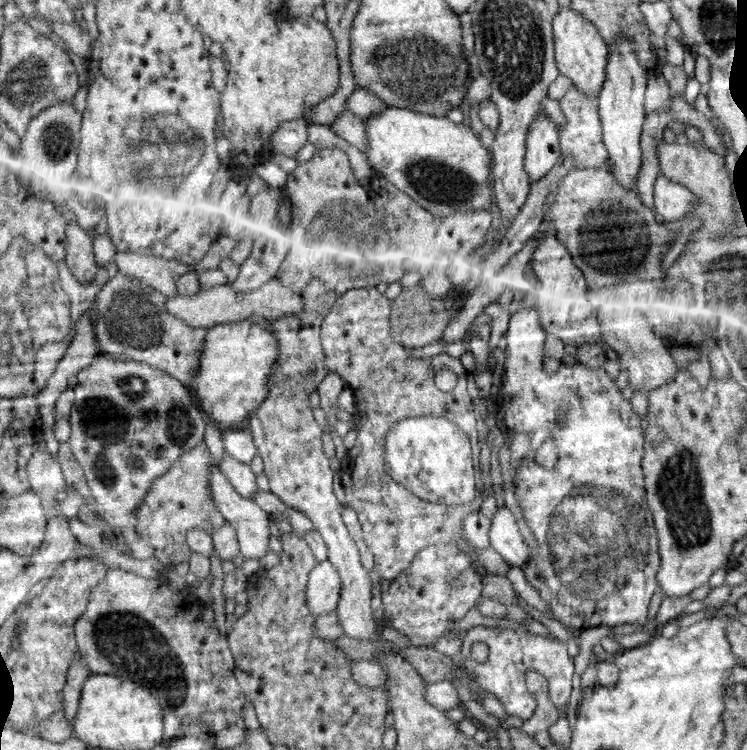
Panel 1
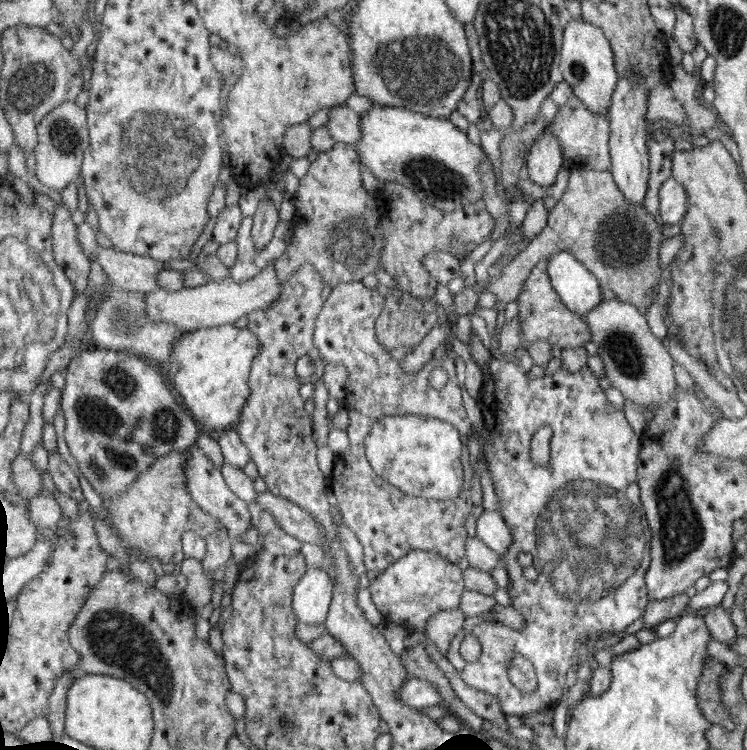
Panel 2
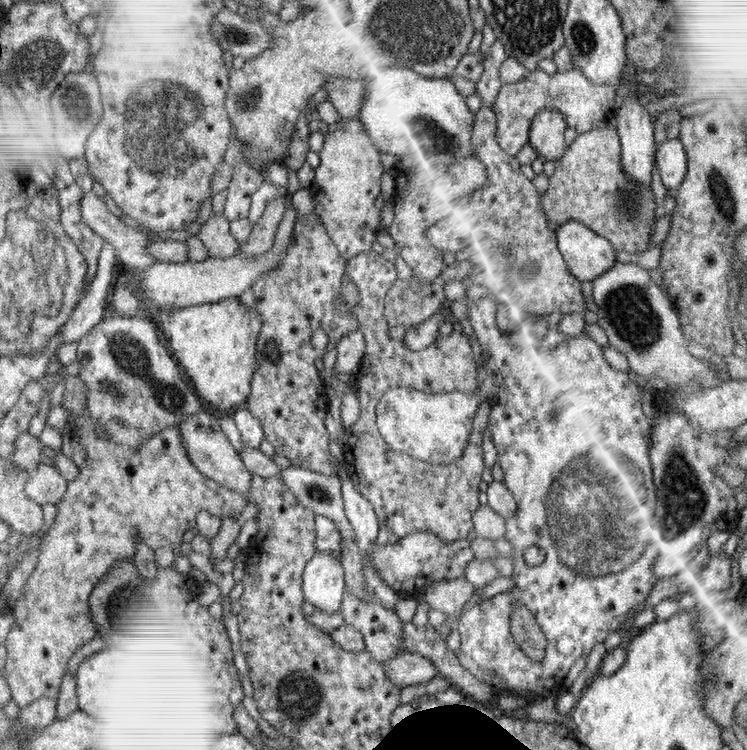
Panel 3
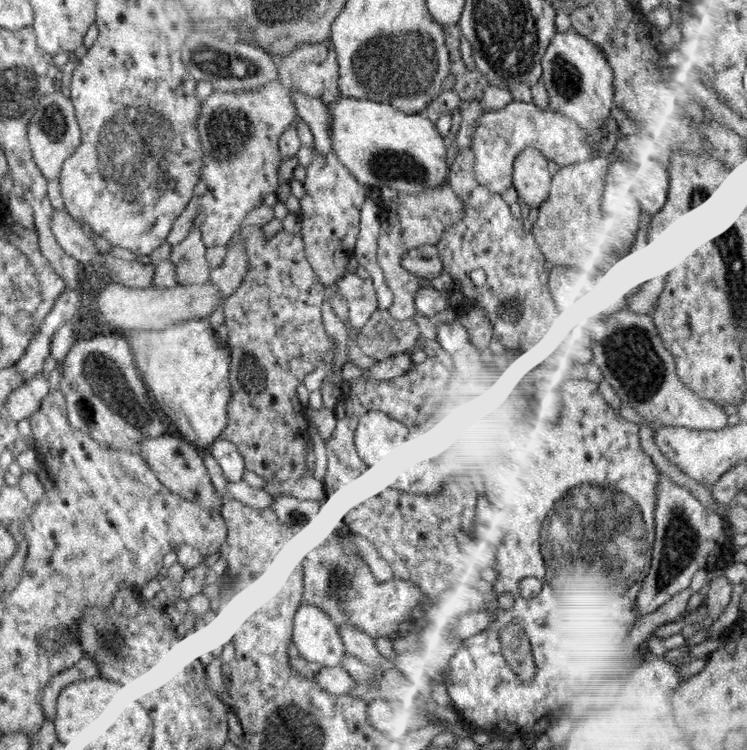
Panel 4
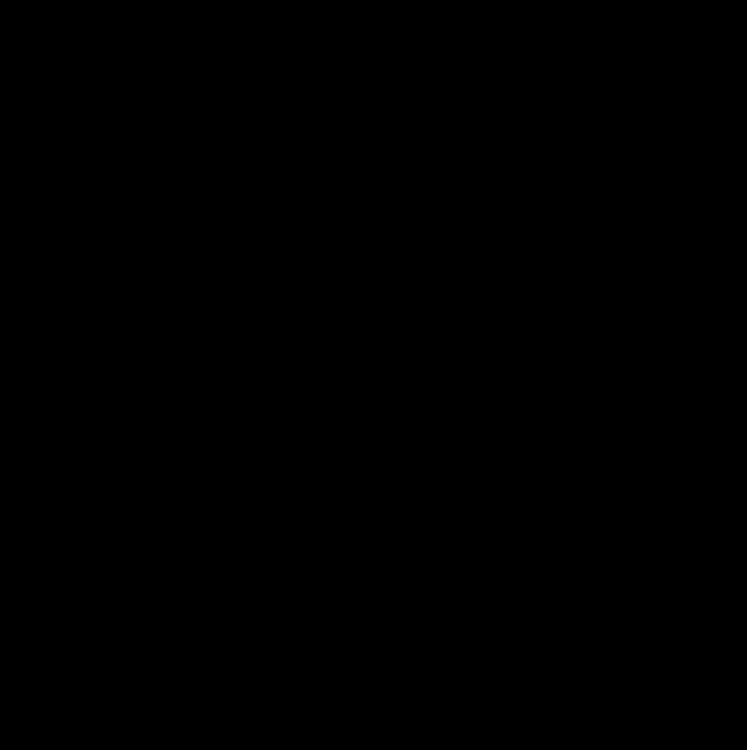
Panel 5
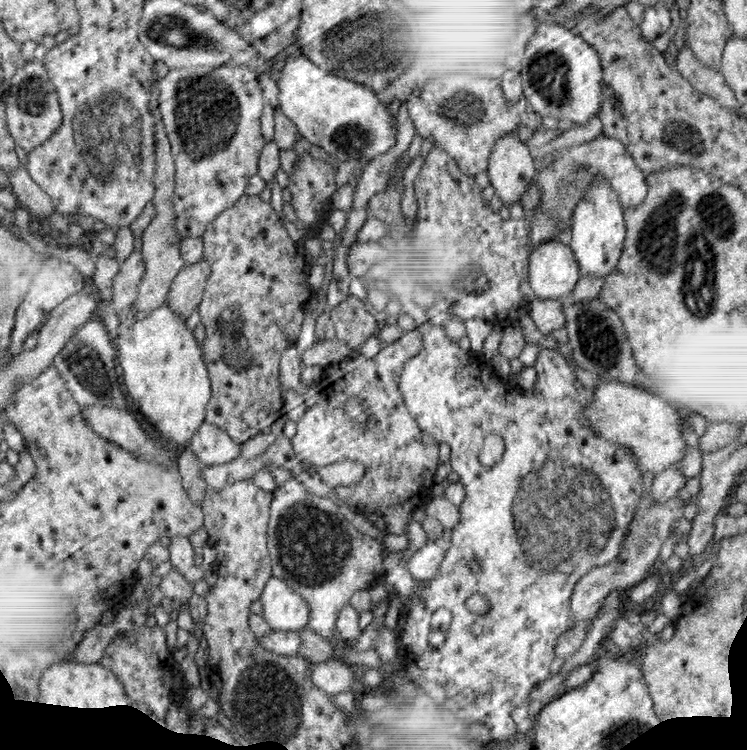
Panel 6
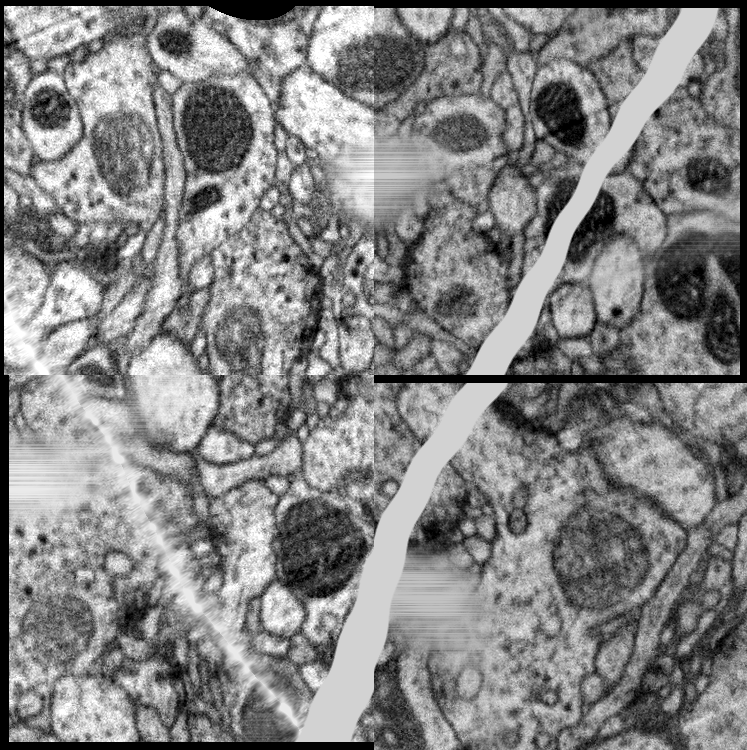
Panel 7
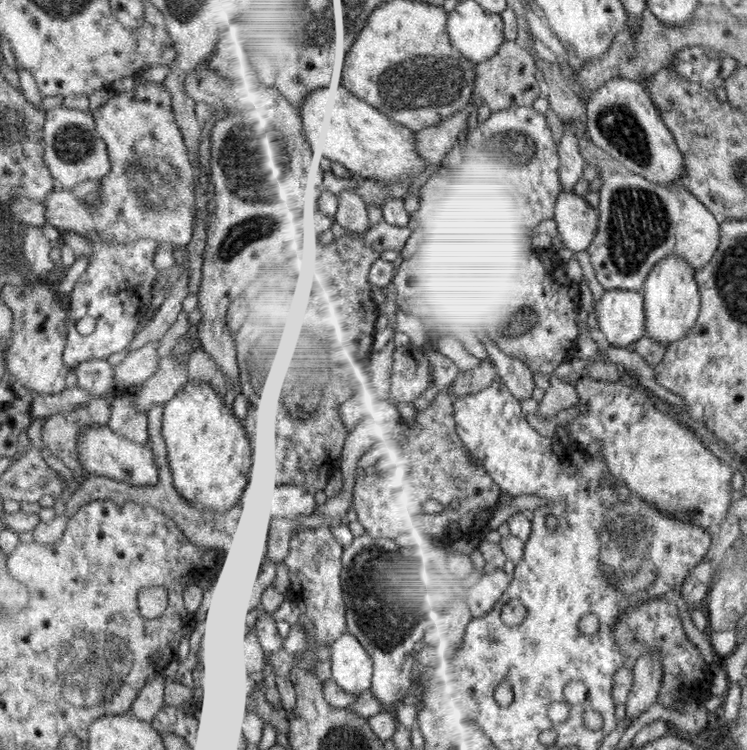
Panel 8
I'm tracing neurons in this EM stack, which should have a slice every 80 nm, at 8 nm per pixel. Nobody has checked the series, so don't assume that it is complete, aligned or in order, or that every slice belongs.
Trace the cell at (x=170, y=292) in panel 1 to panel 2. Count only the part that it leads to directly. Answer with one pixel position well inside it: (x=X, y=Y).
(x=134, y=273)

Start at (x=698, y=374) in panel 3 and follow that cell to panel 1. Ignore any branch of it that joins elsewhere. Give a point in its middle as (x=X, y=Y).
(x=647, y=358)

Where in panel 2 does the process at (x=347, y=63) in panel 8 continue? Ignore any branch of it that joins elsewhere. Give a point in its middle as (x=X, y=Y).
(x=409, y=51)

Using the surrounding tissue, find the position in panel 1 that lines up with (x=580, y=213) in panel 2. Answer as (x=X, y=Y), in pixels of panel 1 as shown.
(x=572, y=211)

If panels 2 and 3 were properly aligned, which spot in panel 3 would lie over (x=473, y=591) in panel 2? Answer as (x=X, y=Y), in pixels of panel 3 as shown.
(x=486, y=564)

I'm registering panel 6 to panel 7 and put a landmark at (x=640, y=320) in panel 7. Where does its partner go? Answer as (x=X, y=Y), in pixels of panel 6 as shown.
(x=618, y=283)

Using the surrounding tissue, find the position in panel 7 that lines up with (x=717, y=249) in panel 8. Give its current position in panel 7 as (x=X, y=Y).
(x=660, y=246)

